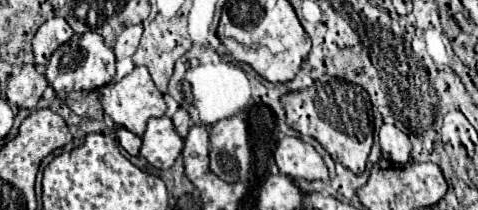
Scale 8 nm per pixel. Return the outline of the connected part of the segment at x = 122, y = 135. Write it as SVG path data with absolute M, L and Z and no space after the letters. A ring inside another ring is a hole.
M115 124L113 130L115 130L115 134L117 134L119 144L121 144L131 156L137 156L137 154L139 154L139 148L141 148L141 138L135 136L133 132L129 132L127 128L119 126L119 124Z

